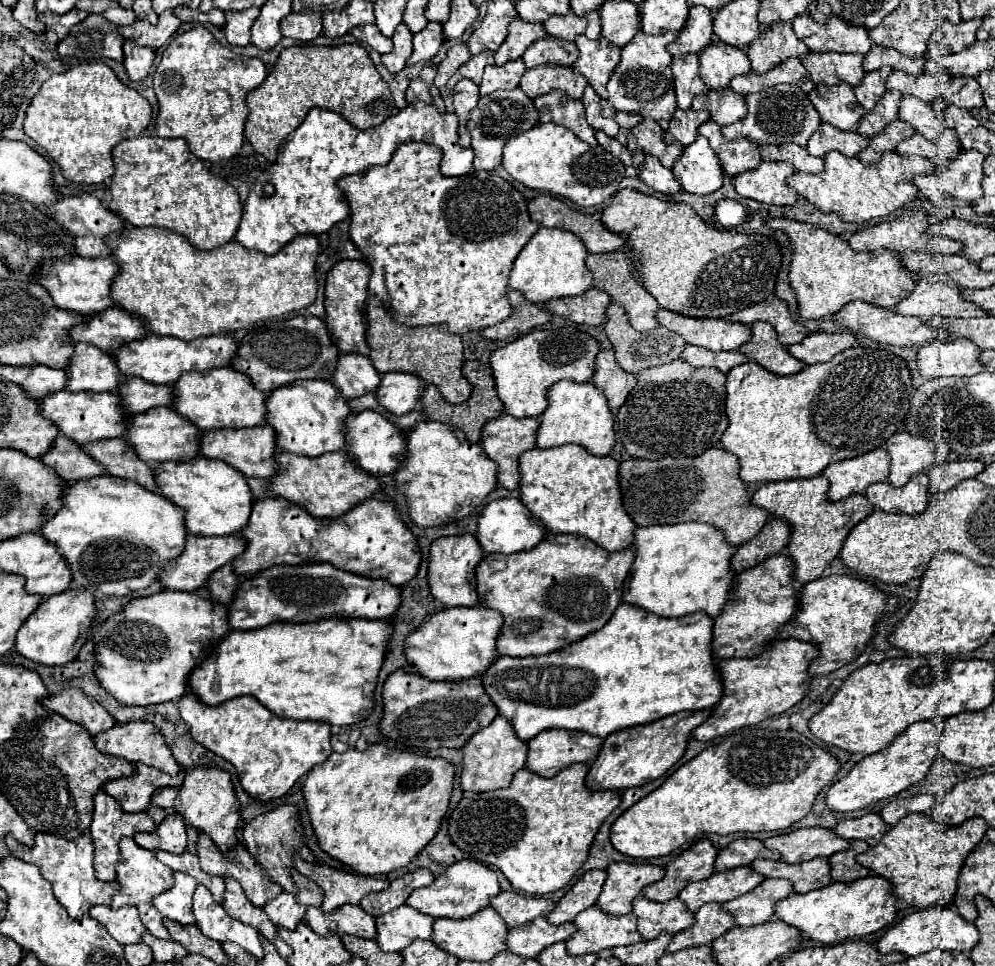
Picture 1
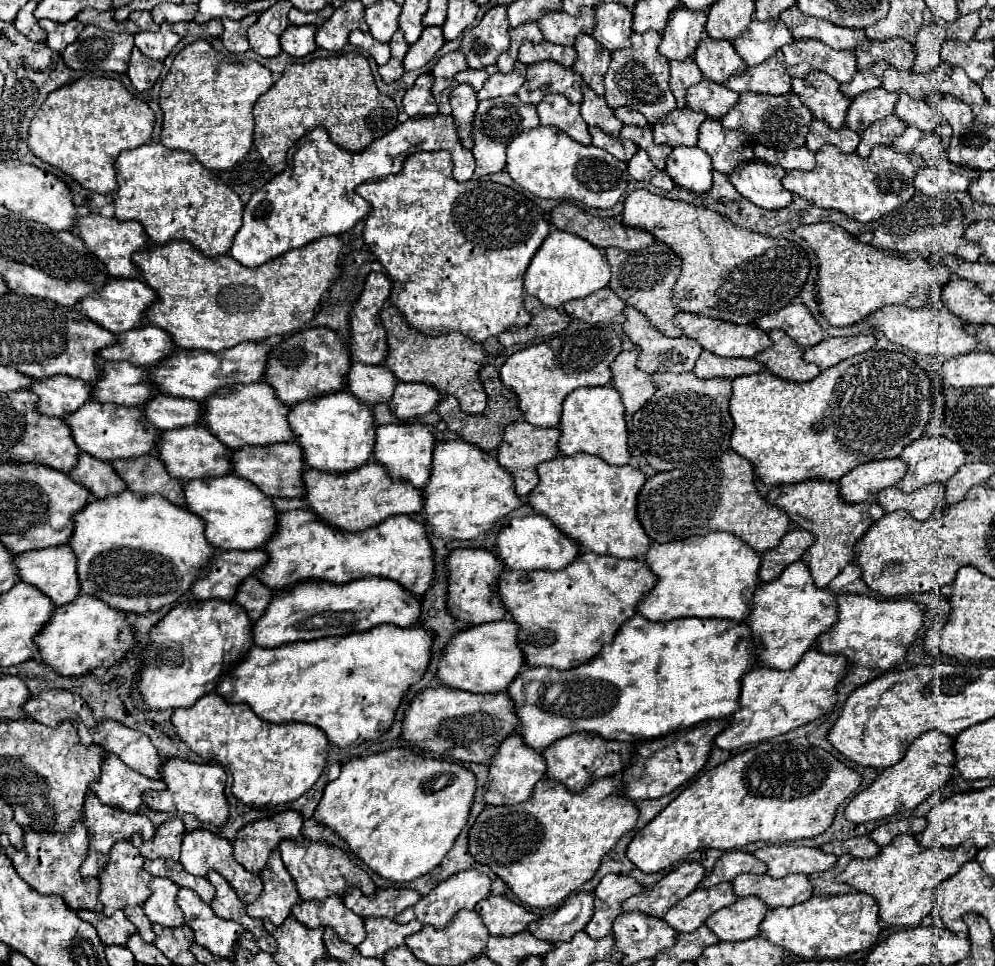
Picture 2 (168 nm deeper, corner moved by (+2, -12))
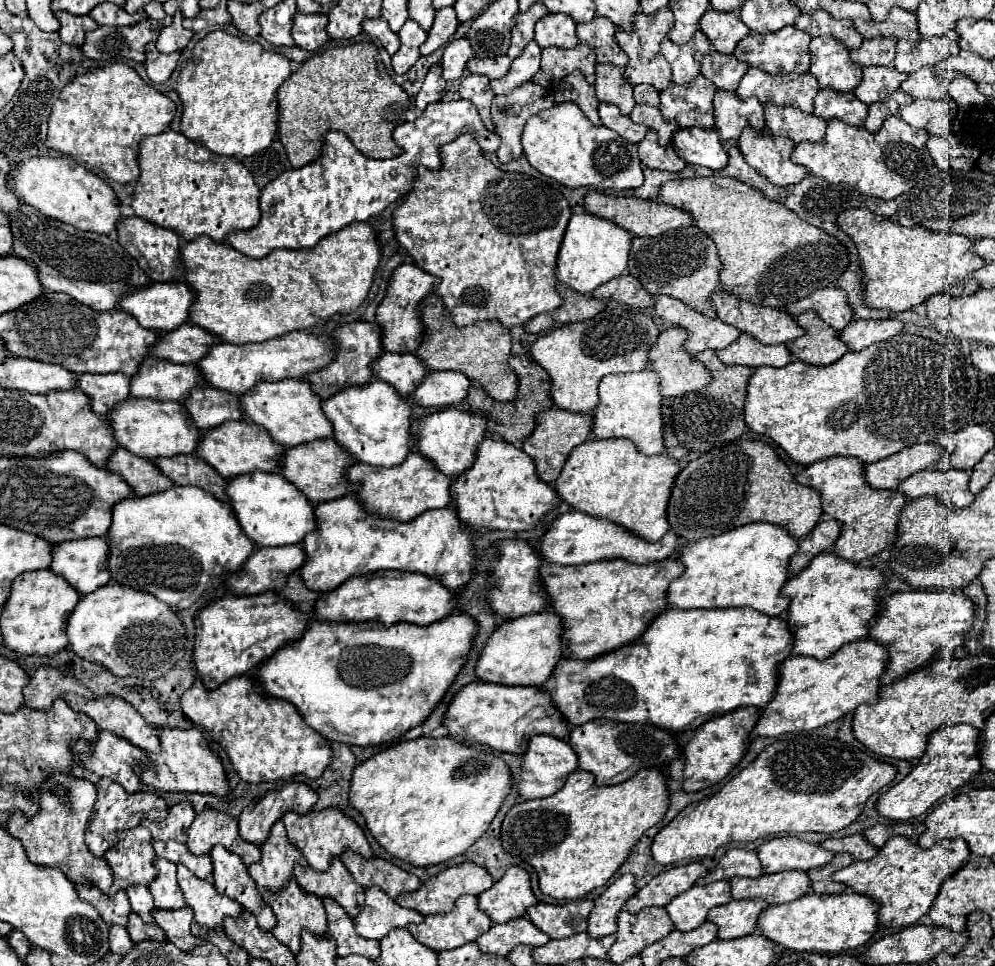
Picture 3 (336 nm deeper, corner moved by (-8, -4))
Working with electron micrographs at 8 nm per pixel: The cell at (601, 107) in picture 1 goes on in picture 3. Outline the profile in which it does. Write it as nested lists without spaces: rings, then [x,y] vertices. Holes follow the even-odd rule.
[[[597,64],[595,76],[597,76],[595,80],[597,100],[605,104],[615,104],[623,116],[629,116],[629,112],[635,106],[635,100],[633,86],[627,86],[627,82],[623,82],[623,68]]]

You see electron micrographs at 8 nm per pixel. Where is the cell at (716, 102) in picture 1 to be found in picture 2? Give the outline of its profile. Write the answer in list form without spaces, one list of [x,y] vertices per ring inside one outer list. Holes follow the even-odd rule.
[[[701,80],[699,84],[687,90],[687,106],[693,110],[703,110],[707,116],[721,120],[729,112],[729,108],[737,102],[739,94],[733,94],[727,86],[717,86],[715,82]]]

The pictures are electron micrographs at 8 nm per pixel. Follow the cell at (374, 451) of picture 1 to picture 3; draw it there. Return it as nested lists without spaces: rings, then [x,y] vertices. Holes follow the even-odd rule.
[[[447,408],[441,412],[427,414],[423,418],[417,418],[411,424],[411,436],[415,438],[415,450],[449,478],[459,476],[463,470],[471,466],[471,462],[475,460],[477,444],[483,440],[483,434],[485,434],[485,420],[481,416],[461,412],[457,408]]]

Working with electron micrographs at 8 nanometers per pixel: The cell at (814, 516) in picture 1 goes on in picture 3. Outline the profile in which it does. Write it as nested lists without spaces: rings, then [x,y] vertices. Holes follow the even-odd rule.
[[[845,456],[819,460],[797,474],[795,480],[801,486],[813,486],[821,496],[823,514],[841,522],[841,534],[833,546],[835,556],[859,564],[895,542],[897,518],[907,498],[899,490],[873,490],[865,482],[863,462]]]

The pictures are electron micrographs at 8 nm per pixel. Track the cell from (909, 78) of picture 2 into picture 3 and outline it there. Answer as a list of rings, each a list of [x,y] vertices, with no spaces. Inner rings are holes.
[[[947,36],[921,40],[919,46],[911,46],[911,42],[899,40],[893,66],[899,72],[913,74],[923,66],[937,66],[941,60],[947,60],[949,56],[951,56],[951,44]]]

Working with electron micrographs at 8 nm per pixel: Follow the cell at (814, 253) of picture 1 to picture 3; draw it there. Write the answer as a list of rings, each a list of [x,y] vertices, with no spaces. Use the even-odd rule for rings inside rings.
[[[867,208],[843,210],[837,220],[837,228],[843,230],[855,244],[859,264],[863,270],[863,302],[873,310],[909,310],[935,294],[965,296],[979,290],[979,282],[965,276],[949,276],[949,234],[931,234],[923,228],[905,228],[897,222],[889,222],[883,216],[871,214]]]

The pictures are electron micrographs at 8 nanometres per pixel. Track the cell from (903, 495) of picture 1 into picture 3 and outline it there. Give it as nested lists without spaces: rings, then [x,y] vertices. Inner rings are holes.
[[[955,468],[947,472],[925,470],[905,478],[899,484],[899,488],[909,500],[919,496],[933,496],[943,506],[963,508],[963,506],[969,506],[975,498],[971,496],[967,482],[969,482],[969,474],[963,470],[955,470]]]

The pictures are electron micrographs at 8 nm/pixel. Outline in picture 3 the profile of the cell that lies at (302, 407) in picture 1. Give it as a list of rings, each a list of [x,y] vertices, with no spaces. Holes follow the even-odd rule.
[[[373,380],[363,386],[349,386],[323,400],[323,414],[333,426],[333,440],[347,450],[353,462],[369,466],[397,466],[415,442],[411,438],[411,408],[385,382]]]

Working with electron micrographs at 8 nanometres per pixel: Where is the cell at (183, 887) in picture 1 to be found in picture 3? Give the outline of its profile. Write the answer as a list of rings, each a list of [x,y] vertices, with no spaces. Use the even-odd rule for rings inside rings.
[[[157,858],[155,860],[155,868],[157,868],[157,878],[155,882],[149,884],[149,890],[155,898],[155,908],[159,910],[177,910],[185,906],[185,898],[181,894],[181,888],[177,884],[177,866],[171,864],[169,860]]]

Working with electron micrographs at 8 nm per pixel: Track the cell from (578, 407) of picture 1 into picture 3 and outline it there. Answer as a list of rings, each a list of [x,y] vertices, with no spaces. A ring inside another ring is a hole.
[[[651,370],[603,376],[599,382],[599,404],[593,410],[591,434],[597,440],[603,438],[627,438],[639,452],[651,456],[663,452],[663,430],[661,430],[661,394],[659,378]]]

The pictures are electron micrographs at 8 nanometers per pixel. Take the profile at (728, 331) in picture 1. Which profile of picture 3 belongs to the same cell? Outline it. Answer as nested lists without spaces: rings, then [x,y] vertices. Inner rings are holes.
[[[717,290],[711,294],[711,304],[717,312],[717,318],[729,326],[735,326],[739,332],[743,334],[749,334],[753,336],[757,342],[763,342],[763,344],[785,344],[785,342],[791,342],[795,338],[799,338],[803,334],[803,330],[797,326],[797,322],[785,314],[783,310],[767,310],[767,308],[761,308],[761,306],[751,306],[749,302],[743,302],[731,294],[725,294],[723,290]]]

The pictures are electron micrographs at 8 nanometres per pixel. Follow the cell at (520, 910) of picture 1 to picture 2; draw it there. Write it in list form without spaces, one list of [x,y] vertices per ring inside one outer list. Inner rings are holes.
[[[491,894],[475,906],[491,936],[513,936],[527,930],[529,922],[539,920],[533,912],[515,904],[503,894]]]

